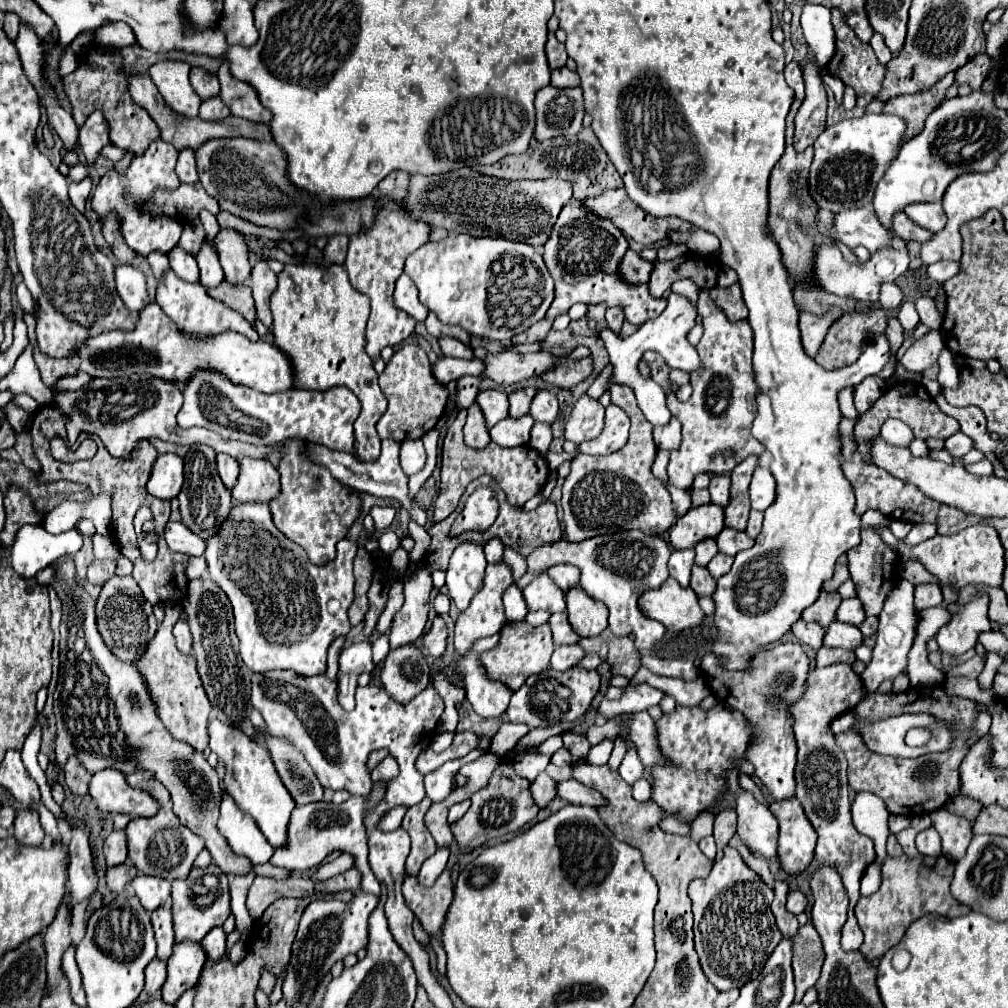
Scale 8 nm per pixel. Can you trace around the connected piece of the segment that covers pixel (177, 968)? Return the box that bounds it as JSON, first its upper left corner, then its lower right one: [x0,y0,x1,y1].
[161,942,205,1004]

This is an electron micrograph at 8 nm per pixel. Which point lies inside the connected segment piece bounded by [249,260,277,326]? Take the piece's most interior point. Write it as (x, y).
(261, 276)

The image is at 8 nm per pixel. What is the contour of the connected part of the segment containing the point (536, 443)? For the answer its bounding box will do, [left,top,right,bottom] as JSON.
[529,422,553,456]

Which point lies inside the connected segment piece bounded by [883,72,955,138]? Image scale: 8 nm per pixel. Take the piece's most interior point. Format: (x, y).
(914, 107)

